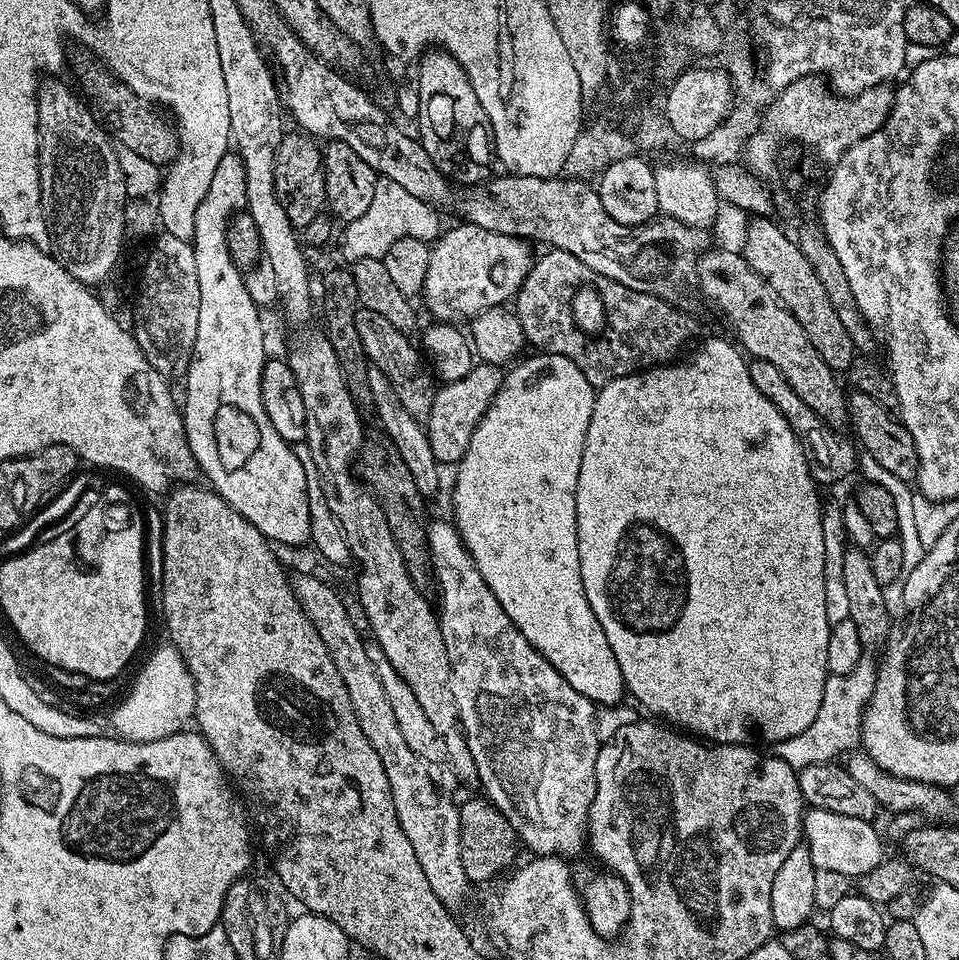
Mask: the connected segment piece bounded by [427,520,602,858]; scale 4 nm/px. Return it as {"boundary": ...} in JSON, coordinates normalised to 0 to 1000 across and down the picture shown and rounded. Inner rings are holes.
{"boundary":[[[455,542],[452,546],[445,547],[445,552],[448,596],[453,604],[455,600],[455,608],[459,611],[459,633],[457,629],[459,659],[461,669],[465,673],[465,685],[469,685],[471,695],[467,709],[469,719],[473,719],[473,731],[480,741],[480,757],[484,759],[484,768],[488,771],[490,785],[496,795],[498,817],[509,824],[506,825],[508,832],[512,833],[513,839],[530,853],[545,882],[547,879],[559,892],[597,894],[596,892],[603,891],[608,883],[610,886],[613,874],[613,849],[621,826],[621,795],[624,794],[624,781],[628,774],[626,764],[621,761],[623,734],[607,723],[603,723],[603,719],[599,719],[599,715],[594,715],[594,710],[590,710],[590,706],[586,706],[586,702],[582,702],[582,698],[578,698],[578,694],[574,694],[569,684],[561,677],[557,677],[557,673],[553,673],[553,669],[548,669],[545,660],[534,651],[532,640],[528,640],[528,635],[523,635],[523,627],[519,627],[519,623],[515,623],[515,615],[511,615],[511,610],[507,610],[507,602],[503,602],[503,598],[496,593],[496,588],[486,573],[474,545],[467,543],[466,546],[463,542]]]}

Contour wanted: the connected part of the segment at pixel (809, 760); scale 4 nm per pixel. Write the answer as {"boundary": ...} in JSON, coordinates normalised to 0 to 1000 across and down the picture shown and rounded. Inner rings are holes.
{"boundary":[[[901,682],[886,698],[886,702],[864,702],[861,715],[857,719],[857,735],[853,735],[853,744],[836,765],[828,765],[828,769],[812,771],[807,777],[807,785],[820,794],[820,798],[836,801],[840,798],[867,796],[883,789],[898,778],[899,752],[901,741],[911,723],[914,693],[909,692],[908,682]],[[877,788],[877,790],[875,789]]]}

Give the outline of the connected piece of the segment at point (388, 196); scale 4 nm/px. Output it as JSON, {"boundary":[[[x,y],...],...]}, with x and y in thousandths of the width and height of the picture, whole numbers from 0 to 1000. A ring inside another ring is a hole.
{"boundary":[[[393,186],[390,194],[390,206],[386,209],[386,216],[382,218],[382,223],[369,231],[359,233],[359,243],[355,246],[355,263],[360,267],[360,272],[370,273],[377,269],[399,269],[403,260],[415,252],[415,248],[420,246],[436,246],[439,248],[455,248],[460,245],[459,229],[456,218],[450,214],[440,210],[428,202],[424,198],[419,198],[415,190]]]}

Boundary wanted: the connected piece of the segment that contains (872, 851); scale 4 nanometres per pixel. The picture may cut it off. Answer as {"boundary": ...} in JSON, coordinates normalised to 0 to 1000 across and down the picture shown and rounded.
{"boundary":[[[844,841],[838,847],[836,875],[842,880],[851,906],[874,906],[874,910],[895,915],[903,906],[911,906],[924,894],[922,879],[907,854],[870,848],[865,844]]]}

